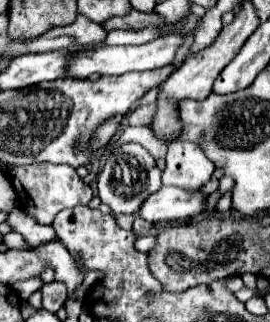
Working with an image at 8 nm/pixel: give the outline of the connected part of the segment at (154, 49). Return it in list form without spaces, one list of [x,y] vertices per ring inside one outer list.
[[[166,34],[156,38],[150,44],[144,46],[108,46],[108,48],[98,48],[98,50],[90,50],[90,52],[82,52],[74,58],[74,62],[70,62],[68,66],[68,74],[74,78],[88,78],[90,74],[126,74],[126,72],[134,72],[134,70],[156,70],[162,66],[168,66],[170,62],[174,62],[174,56],[178,52],[178,48],[184,42],[184,34]]]

